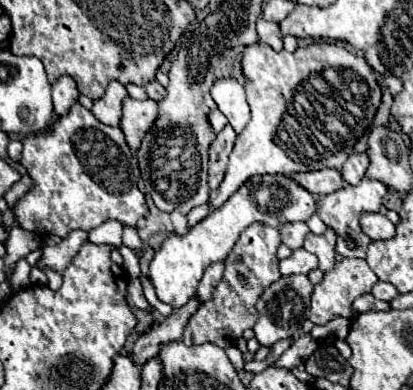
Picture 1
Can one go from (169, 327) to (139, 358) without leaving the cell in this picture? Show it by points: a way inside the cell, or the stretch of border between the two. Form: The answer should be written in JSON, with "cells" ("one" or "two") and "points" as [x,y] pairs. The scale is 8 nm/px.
{"cells":"one","points":[[138,348]]}

